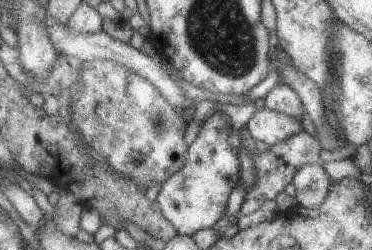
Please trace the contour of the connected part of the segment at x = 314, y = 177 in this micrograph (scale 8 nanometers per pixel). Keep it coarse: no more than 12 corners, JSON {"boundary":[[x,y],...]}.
{"boundary":[[318,163],[294,176],[300,205],[318,208],[331,178]]}

